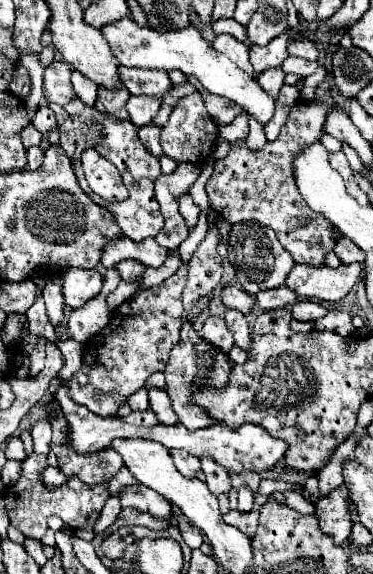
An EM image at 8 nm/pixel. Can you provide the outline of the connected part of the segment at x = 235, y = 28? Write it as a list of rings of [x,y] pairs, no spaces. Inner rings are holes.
[[[220,19],[220,21],[216,21],[216,23],[212,25],[212,29],[214,29],[214,33],[216,33],[216,35],[220,35],[220,33],[228,33],[228,35],[236,37],[238,41],[242,41],[244,45],[252,47],[250,37],[246,35],[246,27],[244,27],[244,25],[240,25],[238,21],[234,21],[234,19]]]

